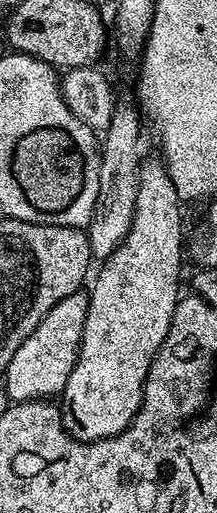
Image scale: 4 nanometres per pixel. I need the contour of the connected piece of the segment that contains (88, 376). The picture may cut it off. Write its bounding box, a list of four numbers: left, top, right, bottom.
[63,159,185,440]

